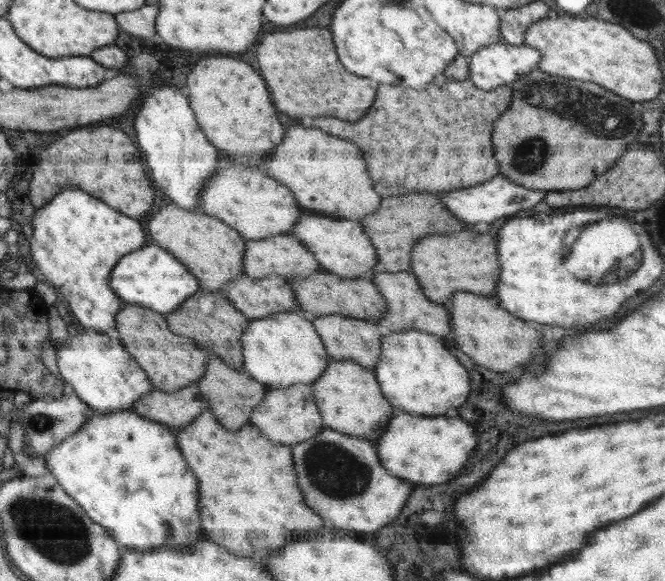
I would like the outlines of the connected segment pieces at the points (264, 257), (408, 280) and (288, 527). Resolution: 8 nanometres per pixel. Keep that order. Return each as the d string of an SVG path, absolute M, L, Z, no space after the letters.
M278 234L269 236L268 239L245 240L243 272L250 278L264 278L268 275L276 275L288 279L290 276L312 276L317 270L321 270L319 262L314 255L306 250L296 235Z
M381 268L374 273L371 280L378 287L388 305L388 313L384 313L382 318L374 322L381 336L414 329L443 338L450 334L451 324L447 306L428 300L417 281L416 275L411 270L390 273Z
M211 410L199 414L186 428L174 432L184 462L200 480L200 520L205 537L240 557L269 558L283 550L297 536L311 534L323 528L320 515L312 512L296 484L292 451L288 445L277 444L266 438L250 421L238 432L226 430Z

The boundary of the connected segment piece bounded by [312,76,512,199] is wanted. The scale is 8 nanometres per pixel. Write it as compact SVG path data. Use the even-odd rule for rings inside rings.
M436 76L426 90L380 84L376 100L362 120L350 124L338 118L314 118L312 128L326 132L328 126L328 134L350 140L364 150L364 160L374 182L372 188L382 199L406 194L406 170L410 180L414 180L416 192L452 192L482 184L498 174L490 136L494 122L508 110L510 100L512 91L508 85L480 90L469 78L456 82Z

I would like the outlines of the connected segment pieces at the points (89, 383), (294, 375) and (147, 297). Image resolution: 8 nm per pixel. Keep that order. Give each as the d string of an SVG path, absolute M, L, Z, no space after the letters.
M86 329L76 337L69 336L63 348L57 352L57 365L60 374L67 382L68 390L73 391L78 398L99 414L112 414L119 410L129 410L133 404L146 396L152 389L151 380L137 363L137 360L123 347L118 339L112 339L106 332Z
M298 307L288 313L248 322L241 344L246 372L267 387L286 388L297 382L312 385L330 361L324 343L312 324L312 318L303 314Z
M154 244L122 257L109 278L109 285L122 302L144 306L164 316L172 313L188 297L200 290L199 283L199 279L184 263Z

